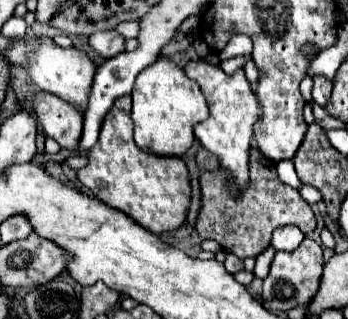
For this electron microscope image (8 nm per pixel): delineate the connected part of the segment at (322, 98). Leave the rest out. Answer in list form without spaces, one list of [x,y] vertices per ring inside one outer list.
[[[314,75],[312,77],[314,81],[314,89],[312,89],[312,99],[318,103],[318,105],[326,105],[330,101],[330,93],[332,93],[332,81],[324,75]]]

